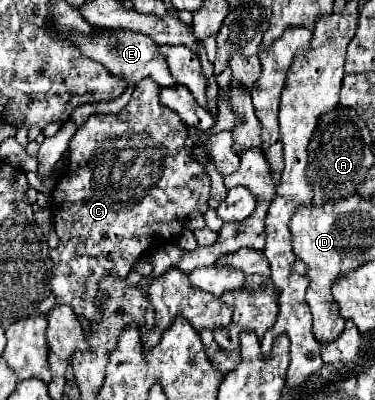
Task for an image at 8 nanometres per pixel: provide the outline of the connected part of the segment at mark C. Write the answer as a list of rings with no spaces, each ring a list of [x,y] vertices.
[[[150,78],[140,80],[132,100],[118,114],[90,116],[74,134],[70,142],[70,164],[52,192],[54,230],[60,244],[48,254],[54,264],[50,286],[56,294],[57,304],[70,304],[78,316],[82,314],[90,322],[98,316],[94,302],[98,282],[106,274],[114,274],[118,278],[128,276],[132,264],[142,256],[142,252],[168,244],[180,234],[184,220],[192,212],[200,210],[204,214],[208,210],[210,178],[206,176],[204,166],[184,152],[188,126],[180,116],[176,116],[176,112],[160,104],[158,92],[160,86]]]

